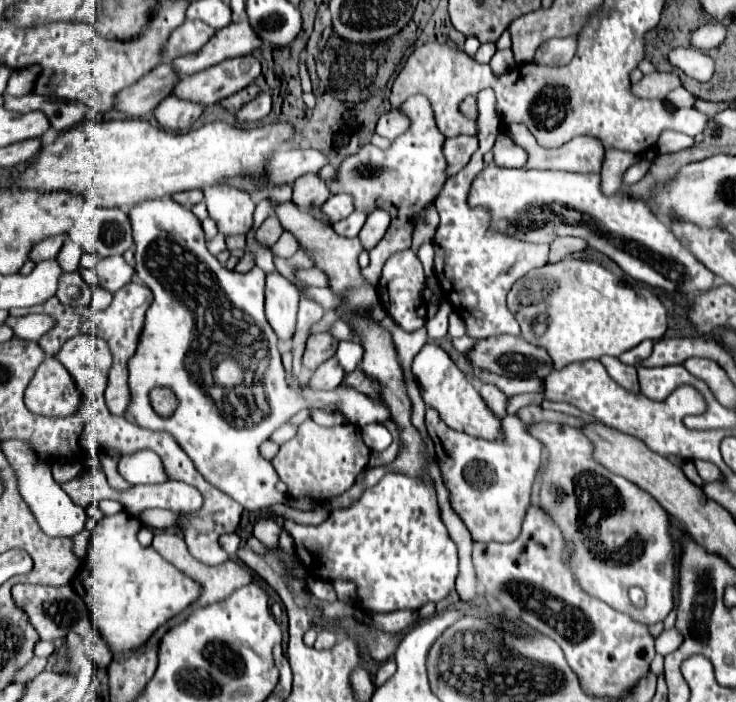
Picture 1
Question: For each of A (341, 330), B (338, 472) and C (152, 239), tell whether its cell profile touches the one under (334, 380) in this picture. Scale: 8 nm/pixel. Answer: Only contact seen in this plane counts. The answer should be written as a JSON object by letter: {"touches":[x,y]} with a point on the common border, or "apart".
{"A":"apart","B":"apart","C":{"touches":[326,390]}}

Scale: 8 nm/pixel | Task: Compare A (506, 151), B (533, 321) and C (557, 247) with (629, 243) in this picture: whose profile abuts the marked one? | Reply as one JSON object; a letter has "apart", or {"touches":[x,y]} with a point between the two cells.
{"A":{"touches":[508,167]},"B":{"touches":[646,285]},"C":{"touches":[571,236]}}

